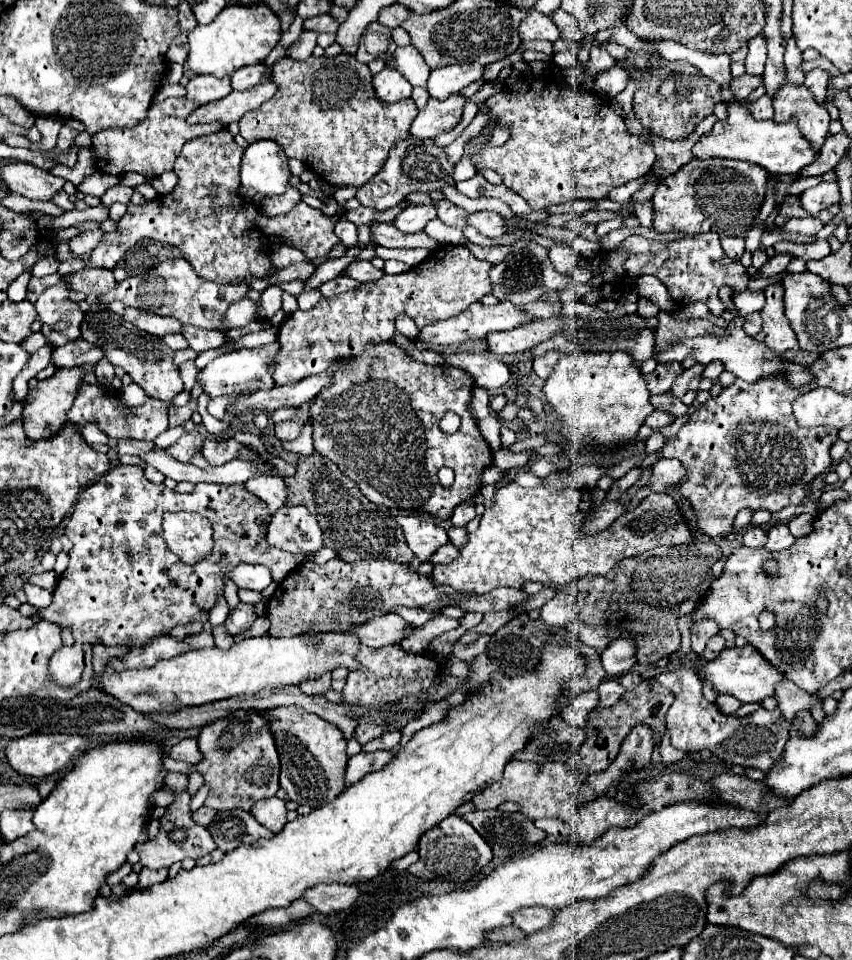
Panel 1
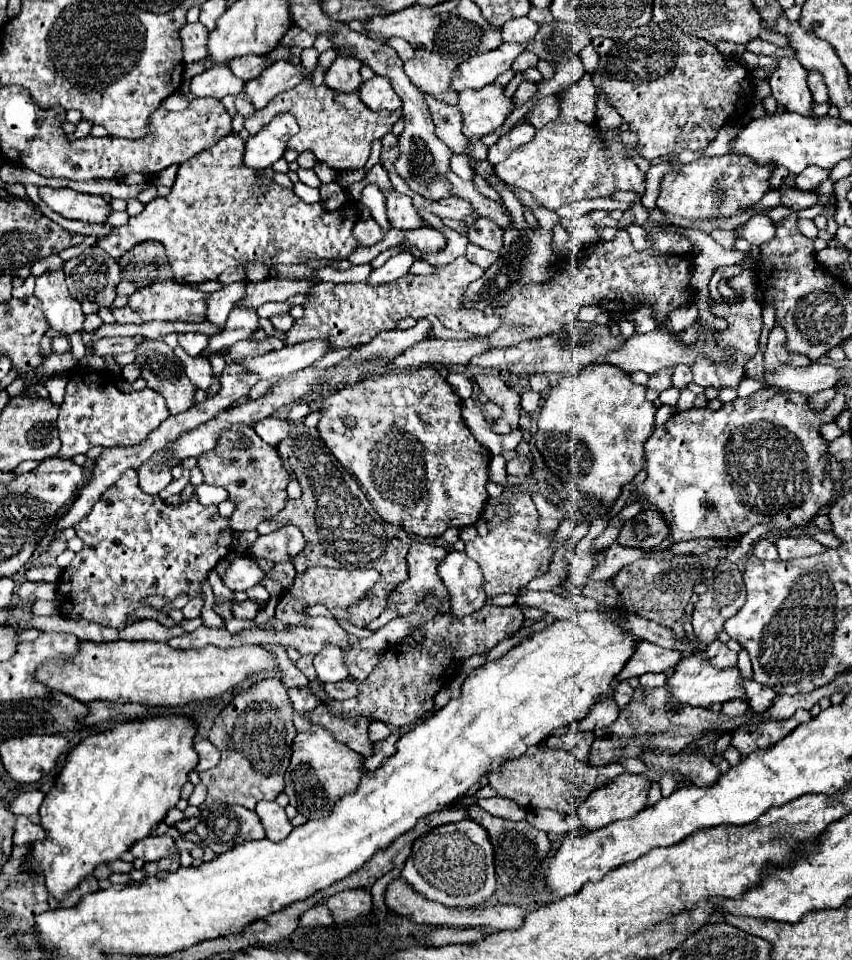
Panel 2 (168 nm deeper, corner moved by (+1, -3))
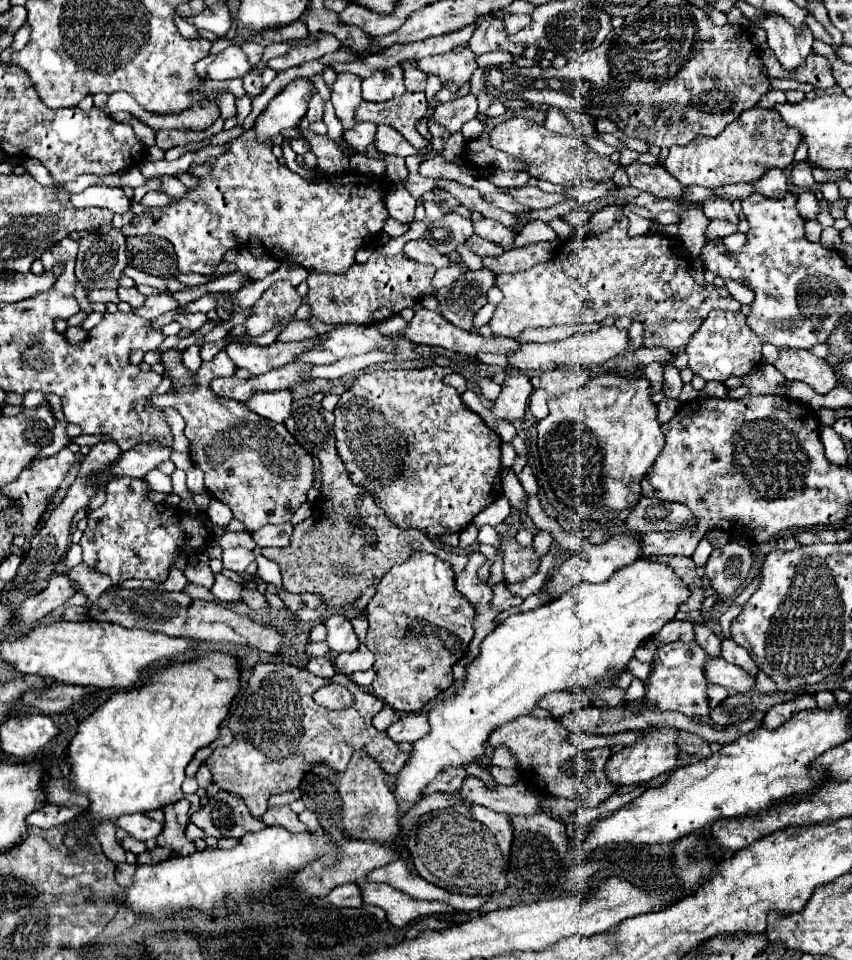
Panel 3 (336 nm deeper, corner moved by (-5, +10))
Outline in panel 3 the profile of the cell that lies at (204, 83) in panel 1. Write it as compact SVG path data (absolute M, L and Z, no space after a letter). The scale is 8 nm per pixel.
M230 46L216 54L214 62L208 66L208 78L212 80L232 80L242 78L252 66L246 60L246 54L240 46Z

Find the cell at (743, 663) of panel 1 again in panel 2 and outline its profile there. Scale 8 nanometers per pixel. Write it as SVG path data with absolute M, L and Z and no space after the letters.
M690 655L684 657L676 667L674 673L668 679L668 689L672 695L670 705L696 705L696 707L710 707L714 703L724 703L730 699L744 699L744 691L742 691L742 675L740 669L734 667L726 667L726 669L716 669L710 667L710 663L706 663L706 657L702 655Z

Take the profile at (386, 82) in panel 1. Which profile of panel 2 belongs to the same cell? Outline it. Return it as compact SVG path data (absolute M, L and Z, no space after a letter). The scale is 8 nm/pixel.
M380 75L362 83L360 99L374 111L380 111L380 109L398 111L402 107L398 93L394 91L394 87L390 87L390 79L380 77Z

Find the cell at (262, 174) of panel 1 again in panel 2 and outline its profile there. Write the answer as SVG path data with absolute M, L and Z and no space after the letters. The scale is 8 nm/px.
M278 115L262 131L246 141L246 151L242 165L254 171L264 171L272 167L286 151L288 139L298 133L298 123L292 115Z

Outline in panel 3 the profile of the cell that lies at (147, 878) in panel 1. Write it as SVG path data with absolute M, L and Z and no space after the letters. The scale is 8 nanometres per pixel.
M184 798L184 800L178 800L174 804L164 806L162 810L164 810L166 820L164 820L164 830L156 838L158 844L170 846L172 852L178 852L182 856L196 852L194 843L188 841L186 834L184 834L188 820L190 820L190 802Z

